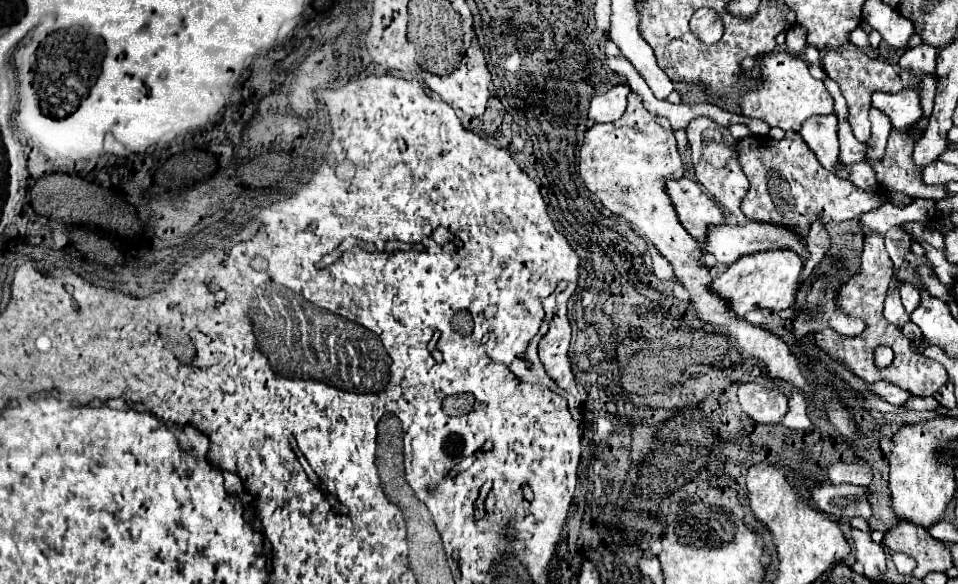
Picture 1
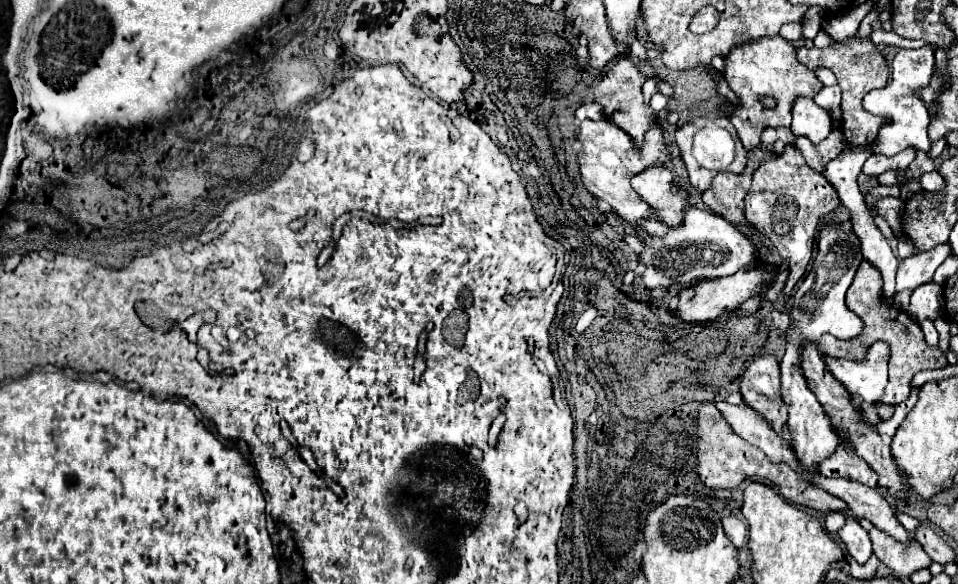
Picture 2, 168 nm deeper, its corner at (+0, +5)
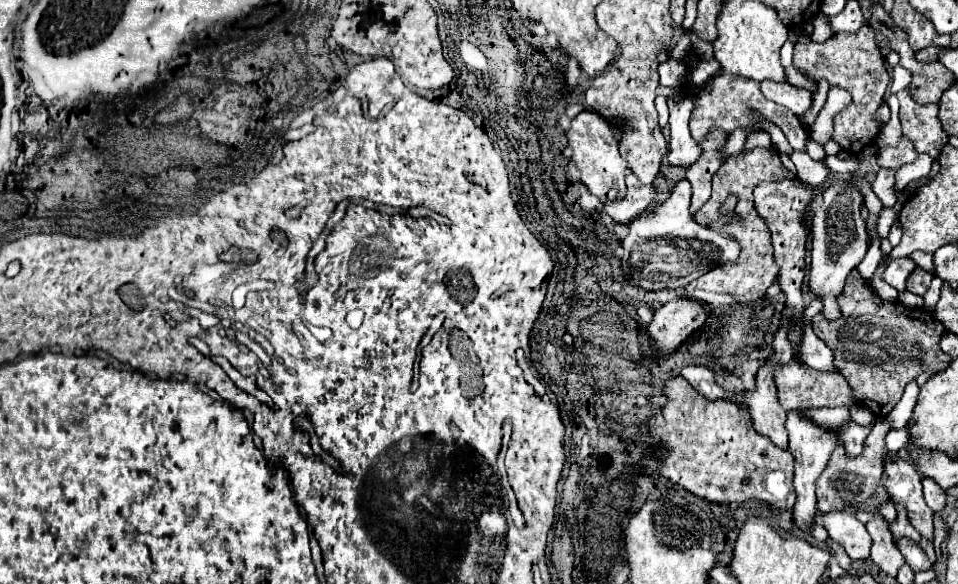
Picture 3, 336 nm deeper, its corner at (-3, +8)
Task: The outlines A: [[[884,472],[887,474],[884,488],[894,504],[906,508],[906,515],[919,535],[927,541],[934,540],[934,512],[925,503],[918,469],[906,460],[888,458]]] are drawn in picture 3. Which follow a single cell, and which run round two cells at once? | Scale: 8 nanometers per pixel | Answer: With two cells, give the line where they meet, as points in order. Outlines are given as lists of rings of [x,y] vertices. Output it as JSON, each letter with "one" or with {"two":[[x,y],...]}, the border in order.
{"A":"one"}

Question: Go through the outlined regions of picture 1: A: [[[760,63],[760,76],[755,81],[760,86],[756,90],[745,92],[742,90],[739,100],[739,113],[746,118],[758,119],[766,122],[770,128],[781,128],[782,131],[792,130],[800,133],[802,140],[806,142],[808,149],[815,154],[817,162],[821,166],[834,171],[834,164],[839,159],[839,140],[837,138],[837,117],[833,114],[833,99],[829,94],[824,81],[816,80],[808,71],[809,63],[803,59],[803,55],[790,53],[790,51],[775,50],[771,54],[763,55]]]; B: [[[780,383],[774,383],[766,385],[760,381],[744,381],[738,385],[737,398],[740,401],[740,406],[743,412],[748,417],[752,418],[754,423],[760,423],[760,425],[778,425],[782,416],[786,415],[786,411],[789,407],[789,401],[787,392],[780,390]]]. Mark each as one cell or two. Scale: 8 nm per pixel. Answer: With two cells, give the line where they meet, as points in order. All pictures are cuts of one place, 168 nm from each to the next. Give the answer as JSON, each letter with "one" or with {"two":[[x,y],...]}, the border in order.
{"A":{"two":[[832,114],[817,114],[806,118],[802,122],[799,131]]},"B":"one"}

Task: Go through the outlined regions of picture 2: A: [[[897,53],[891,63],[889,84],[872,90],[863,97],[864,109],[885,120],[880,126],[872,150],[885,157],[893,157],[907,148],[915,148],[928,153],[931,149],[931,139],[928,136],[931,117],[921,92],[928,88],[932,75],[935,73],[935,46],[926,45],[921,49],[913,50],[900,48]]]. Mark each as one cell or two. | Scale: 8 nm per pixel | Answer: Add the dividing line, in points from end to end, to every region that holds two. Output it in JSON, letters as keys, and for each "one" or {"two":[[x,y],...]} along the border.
{"A":"one"}

